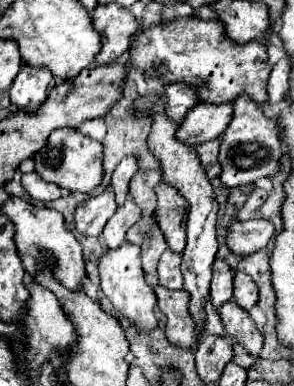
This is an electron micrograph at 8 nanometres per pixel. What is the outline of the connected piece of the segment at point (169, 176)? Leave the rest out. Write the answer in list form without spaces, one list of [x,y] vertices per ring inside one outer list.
[[[158,99],[152,109],[154,109],[154,117],[152,117],[152,129],[150,129],[150,135],[148,135],[148,147],[150,147],[152,155],[160,161],[160,167],[162,167],[162,173],[164,173],[164,181],[166,181],[170,187],[174,187],[174,189],[190,203],[190,213],[188,213],[188,219],[186,219],[188,243],[186,243],[186,249],[184,249],[184,253],[182,253],[180,271],[182,271],[182,277],[184,277],[184,289],[190,293],[188,309],[190,309],[190,315],[192,315],[192,319],[194,319],[194,333],[196,333],[196,345],[194,345],[194,349],[196,349],[196,347],[198,347],[198,341],[202,339],[204,325],[206,325],[204,303],[208,301],[208,293],[210,293],[208,287],[210,287],[210,279],[212,279],[212,263],[214,263],[214,257],[216,257],[216,251],[218,251],[218,241],[216,241],[216,213],[218,213],[218,203],[216,203],[214,189],[212,189],[208,177],[204,175],[204,167],[200,165],[200,157],[196,155],[196,149],[184,145],[184,143],[176,137],[176,131],[178,131],[178,127],[180,127],[180,123],[176,123],[176,121],[172,121],[172,119],[166,117],[166,113],[164,113],[164,101],[162,101],[162,99]]]

